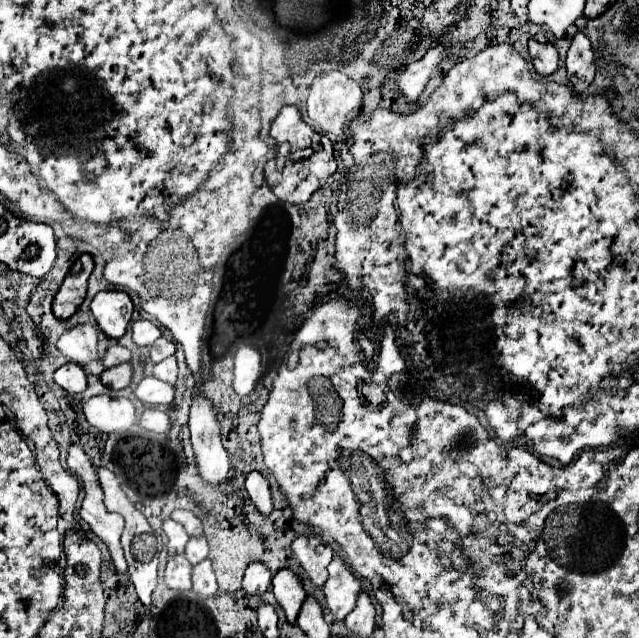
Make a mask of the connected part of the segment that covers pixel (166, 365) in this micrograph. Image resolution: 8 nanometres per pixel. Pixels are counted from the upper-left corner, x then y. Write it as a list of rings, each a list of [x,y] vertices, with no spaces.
[[[166,357],[164,361],[154,365],[154,377],[162,379],[166,383],[176,383],[178,367],[176,367],[176,357]]]

